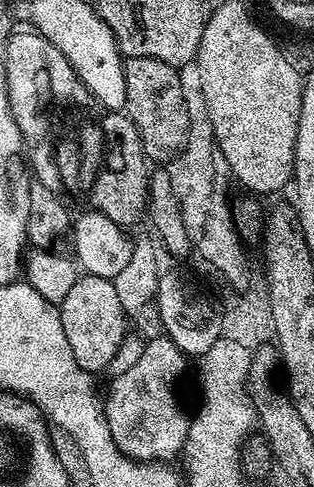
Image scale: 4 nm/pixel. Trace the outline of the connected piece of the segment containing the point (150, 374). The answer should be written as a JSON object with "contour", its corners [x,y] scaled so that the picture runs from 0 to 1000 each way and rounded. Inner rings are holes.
{"contour":[[[541,692],[481,694],[465,704],[446,739],[392,768],[363,768],[363,786],[350,793],[350,811],[334,811],[334,846],[357,903],[411,943],[459,951],[538,951],[561,936],[583,891],[596,889],[608,852],[592,850],[580,825],[567,819],[567,782],[592,768],[589,727]]]}

